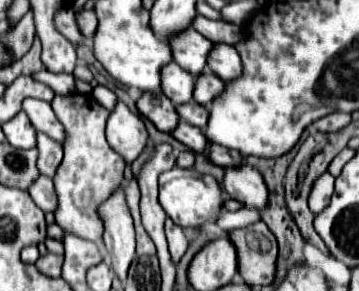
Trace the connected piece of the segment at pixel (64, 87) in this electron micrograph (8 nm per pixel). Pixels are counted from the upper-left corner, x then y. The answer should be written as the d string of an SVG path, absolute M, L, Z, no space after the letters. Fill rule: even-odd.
M40 71L40 73L32 75L32 77L38 79L38 81L42 81L42 83L46 83L46 85L52 87L56 93L62 93L62 95L66 95L66 93L76 93L76 91L74 91L74 75L54 75L54 73L50 73L50 71Z

